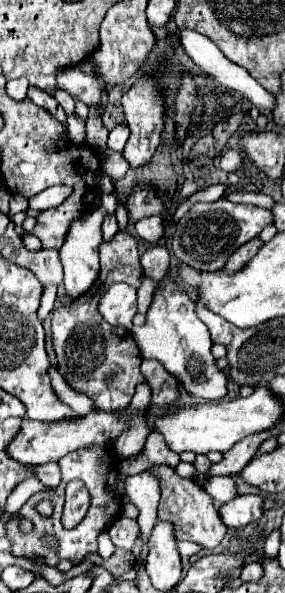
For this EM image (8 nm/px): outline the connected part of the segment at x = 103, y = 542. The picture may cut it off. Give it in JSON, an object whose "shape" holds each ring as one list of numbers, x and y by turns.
{"shape":[[103,532,103,534,99,536,99,554,101,554,103,558,109,558,113,552,115,552,115,546,113,546,109,534]]}

